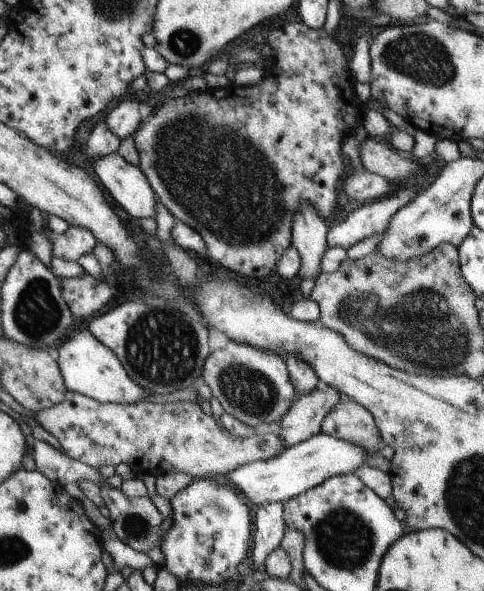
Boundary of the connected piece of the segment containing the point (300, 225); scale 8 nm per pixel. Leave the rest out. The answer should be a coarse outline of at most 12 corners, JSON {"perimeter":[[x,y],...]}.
{"perimeter":[[303,202],[293,219],[293,245],[303,281],[322,272],[328,225]]}

